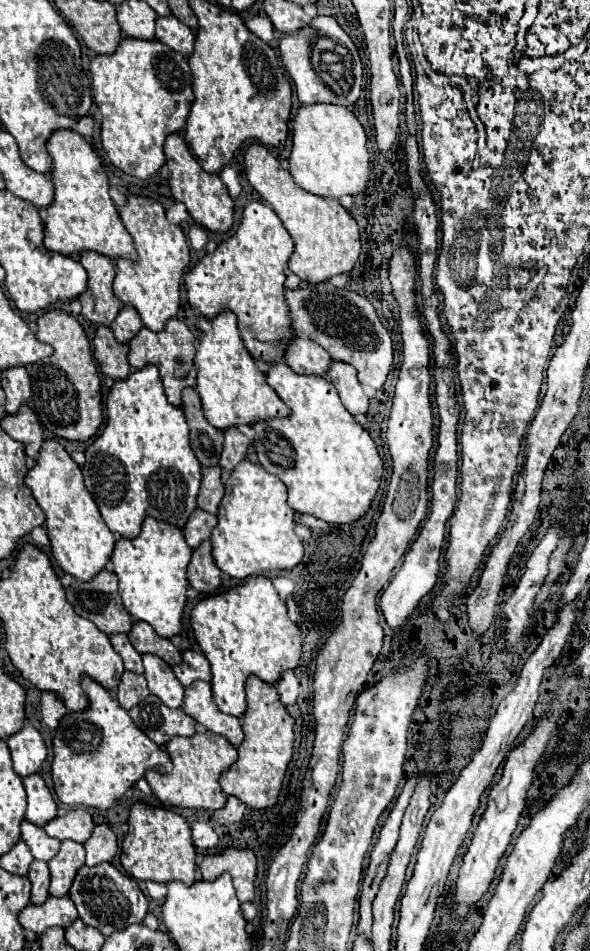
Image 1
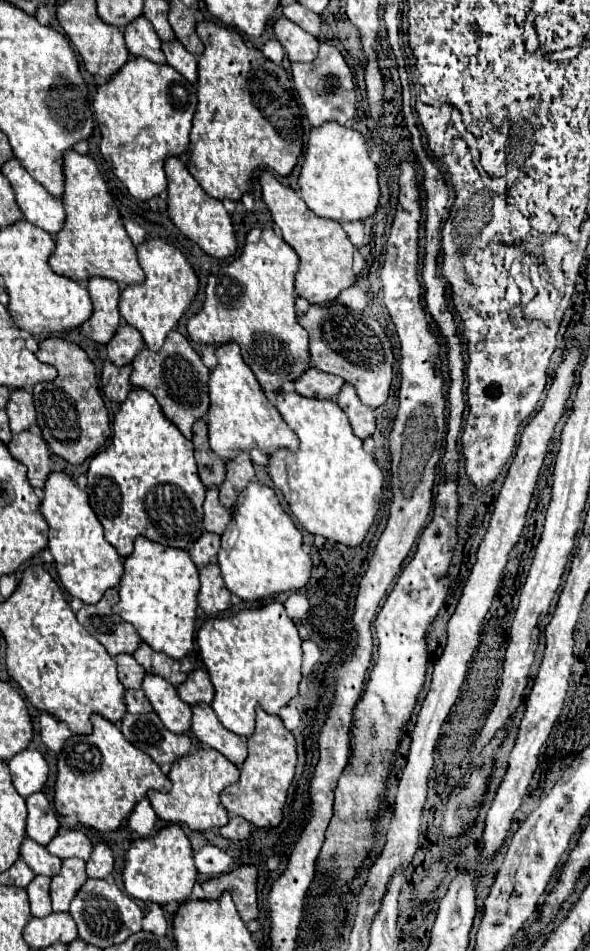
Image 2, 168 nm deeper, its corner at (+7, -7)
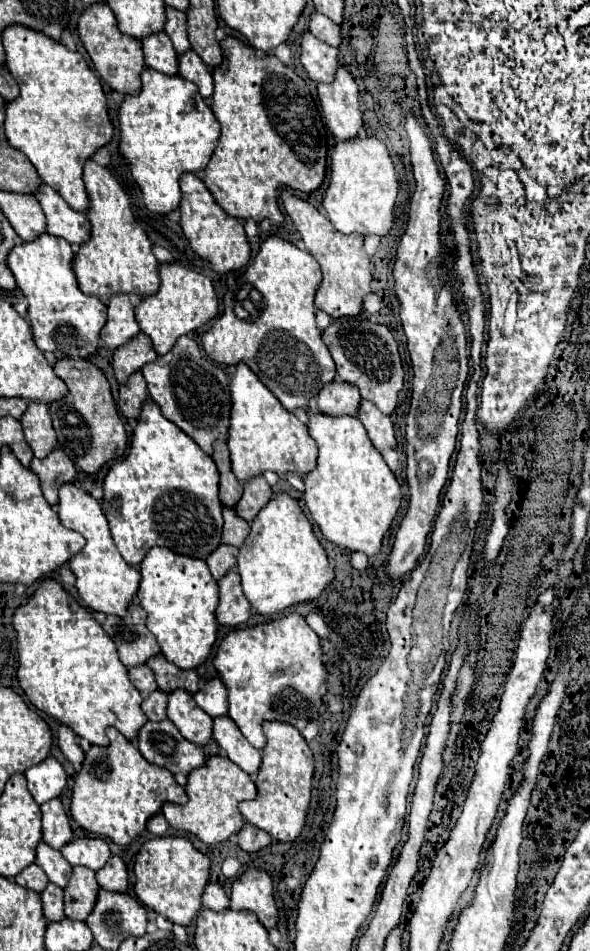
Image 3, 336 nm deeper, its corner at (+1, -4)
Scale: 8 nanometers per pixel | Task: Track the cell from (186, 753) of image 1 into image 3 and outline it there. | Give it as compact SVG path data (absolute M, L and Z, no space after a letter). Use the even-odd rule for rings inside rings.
M211 755L205 765L193 769L187 775L185 793L189 797L189 801L185 805L163 803L161 813L165 815L167 823L173 829L197 835L207 845L217 845L221 841L227 841L229 835L237 833L241 829L241 825L245 825L245 819L239 813L237 803L243 799L253 799L257 795L257 789L255 789L251 775L245 773L239 765L235 765L227 757Z

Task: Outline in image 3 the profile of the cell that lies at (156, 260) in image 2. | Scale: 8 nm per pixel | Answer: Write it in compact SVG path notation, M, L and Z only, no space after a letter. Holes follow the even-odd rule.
M173 261L159 265L161 285L155 295L141 297L141 303L135 307L135 319L145 335L151 337L157 355L165 355L177 341L177 337L195 331L205 325L217 313L217 295L213 283L203 273L189 269L187 265Z

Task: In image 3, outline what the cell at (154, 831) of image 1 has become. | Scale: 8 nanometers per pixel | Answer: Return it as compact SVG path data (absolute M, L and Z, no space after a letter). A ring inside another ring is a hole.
M153 837L147 843L143 843L143 847L139 849L139 853L135 857L133 873L135 873L133 889L143 905L147 905L149 909L157 911L159 915L171 919L173 923L189 925L191 919L201 909L201 893L209 881L209 859L199 849L193 847L189 837Z

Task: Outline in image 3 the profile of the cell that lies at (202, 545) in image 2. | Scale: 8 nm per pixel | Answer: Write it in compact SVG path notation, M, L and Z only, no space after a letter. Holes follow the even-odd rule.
M221 543L221 545L207 557L207 567L209 567L211 575L213 575L215 579L223 577L223 573L227 573L227 569L231 569L231 567L235 565L235 555L237 555L237 547Z

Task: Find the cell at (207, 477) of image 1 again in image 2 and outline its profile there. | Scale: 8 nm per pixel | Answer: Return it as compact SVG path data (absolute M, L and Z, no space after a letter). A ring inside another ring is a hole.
M219 488L207 490L203 510L205 510L205 518L203 518L205 530L221 536L221 532L225 532L225 528L231 522L231 512L219 504Z

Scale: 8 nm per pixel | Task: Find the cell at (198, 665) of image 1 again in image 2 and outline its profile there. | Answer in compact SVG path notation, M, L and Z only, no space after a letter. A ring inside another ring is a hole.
M193 670L185 684L181 684L177 688L179 696L183 702L187 704L199 704L199 702L205 702L205 704L211 704L213 702L213 696L215 696L215 690L213 690L213 684L209 680L209 674L203 672L203 670Z

